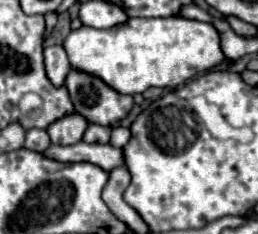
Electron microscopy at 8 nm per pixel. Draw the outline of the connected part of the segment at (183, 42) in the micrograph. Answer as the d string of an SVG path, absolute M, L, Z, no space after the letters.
M184 17L128 19L124 25L114 25L110 29L80 27L70 31L64 49L72 67L100 77L112 89L126 95L144 93L150 87L176 89L192 77L218 67L226 59L216 27Z

